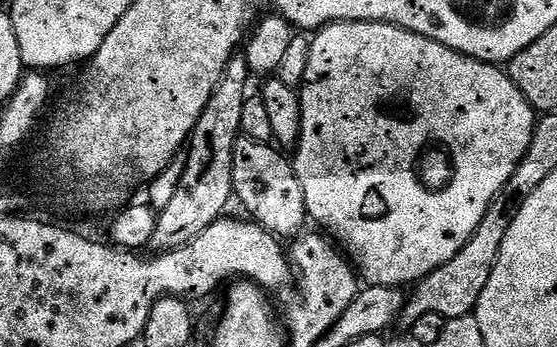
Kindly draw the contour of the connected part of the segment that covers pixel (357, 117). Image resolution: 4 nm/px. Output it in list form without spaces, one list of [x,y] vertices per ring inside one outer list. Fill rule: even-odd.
[[[337,21],[334,25],[316,30],[309,42],[307,75],[299,87],[299,96],[303,123],[301,138],[291,160],[299,179],[299,187],[303,187],[305,212],[312,220],[314,217],[322,225],[320,228],[340,246],[360,280],[371,285],[412,286],[431,275],[431,271],[443,267],[443,263],[451,263],[451,259],[455,259],[455,255],[463,251],[471,235],[475,235],[479,223],[483,223],[483,215],[487,215],[491,199],[495,199],[495,195],[503,191],[503,183],[507,183],[507,179],[515,175],[515,167],[523,163],[523,155],[527,155],[527,147],[531,147],[533,138],[535,110],[527,103],[519,87],[515,87],[504,68],[489,65],[486,61],[476,61],[451,47],[443,47],[443,43],[435,43],[435,39],[415,35],[382,21]],[[421,141],[445,141],[445,145],[453,149],[453,161],[457,161],[457,177],[453,177],[453,185],[449,185],[445,193],[425,193],[425,189],[421,189],[421,185],[413,181],[413,153],[417,153],[417,145],[421,145]]]

